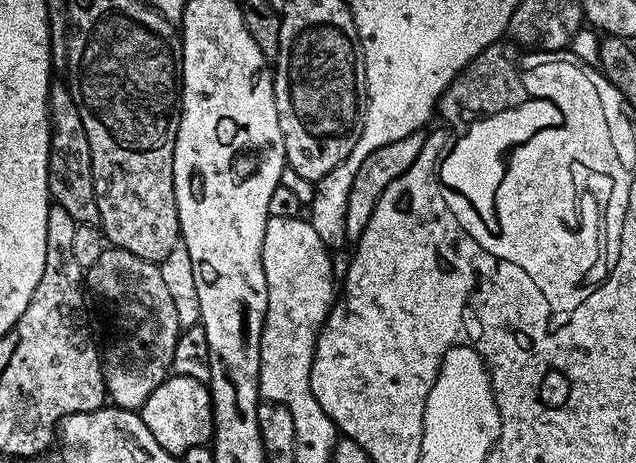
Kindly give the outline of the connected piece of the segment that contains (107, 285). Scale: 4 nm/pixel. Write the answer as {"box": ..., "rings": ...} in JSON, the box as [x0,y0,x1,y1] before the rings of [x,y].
{"box":[86,246,182,410],"rings":[[[108,246],[98,262],[87,269],[86,284],[112,307],[113,314],[121,320],[120,337],[102,352],[107,399],[117,408],[139,410],[146,398],[150,398],[173,371],[175,344],[182,333],[178,311],[162,280],[160,264],[152,264],[126,250]]]}

